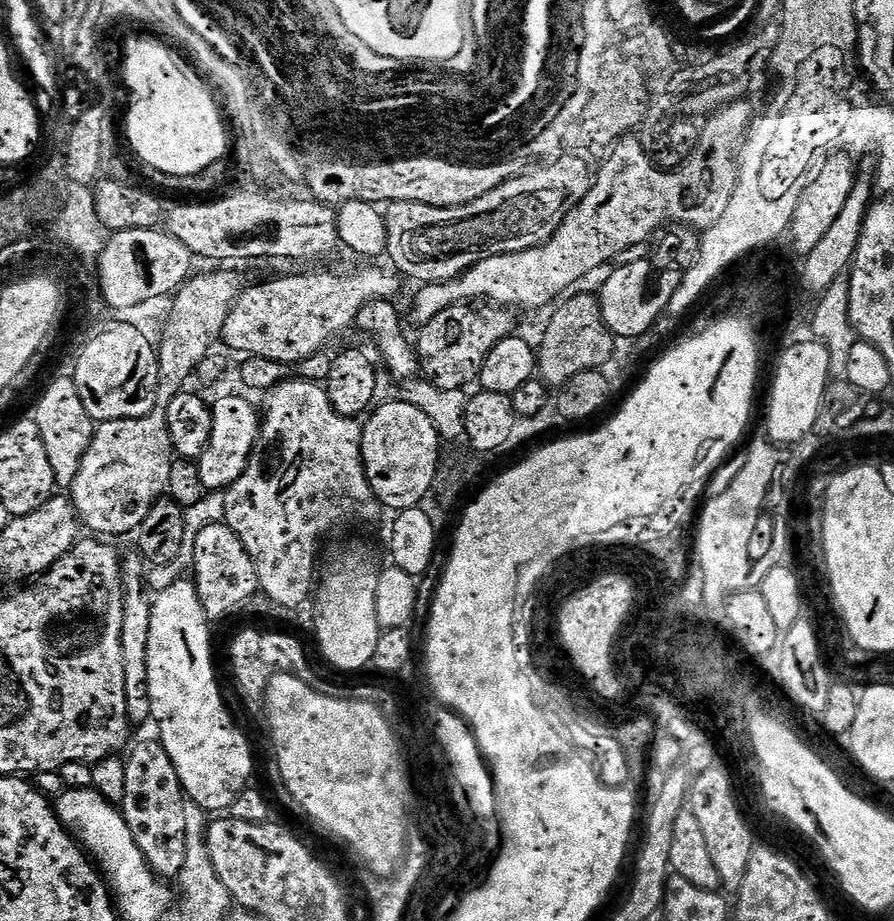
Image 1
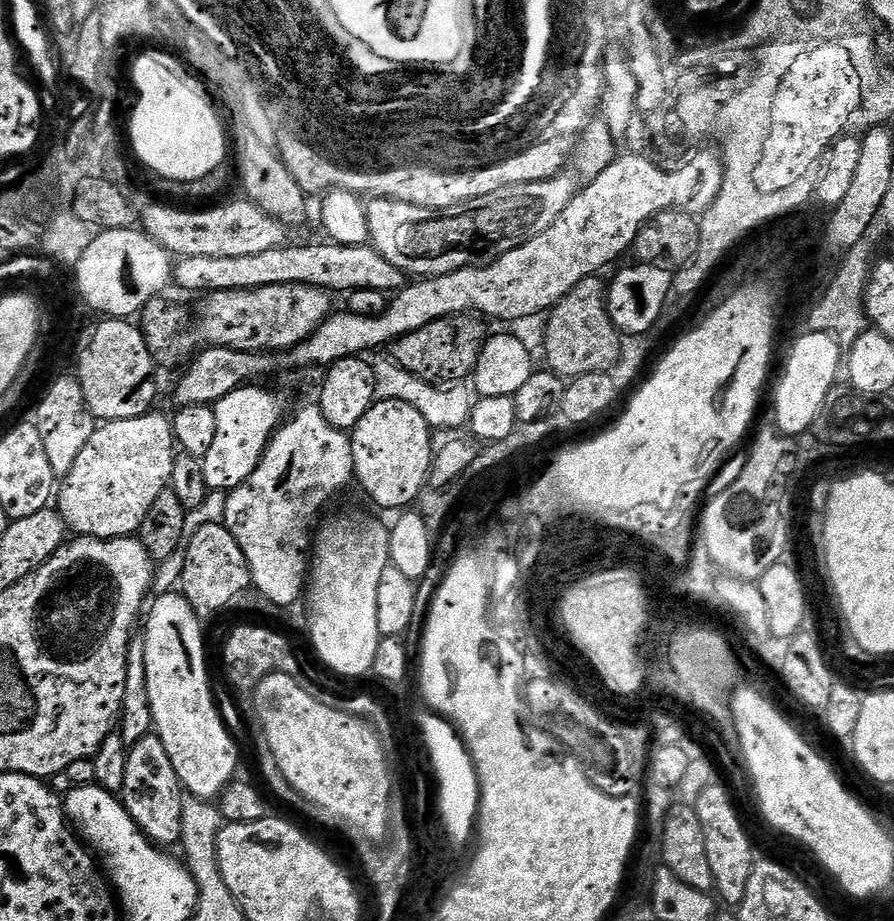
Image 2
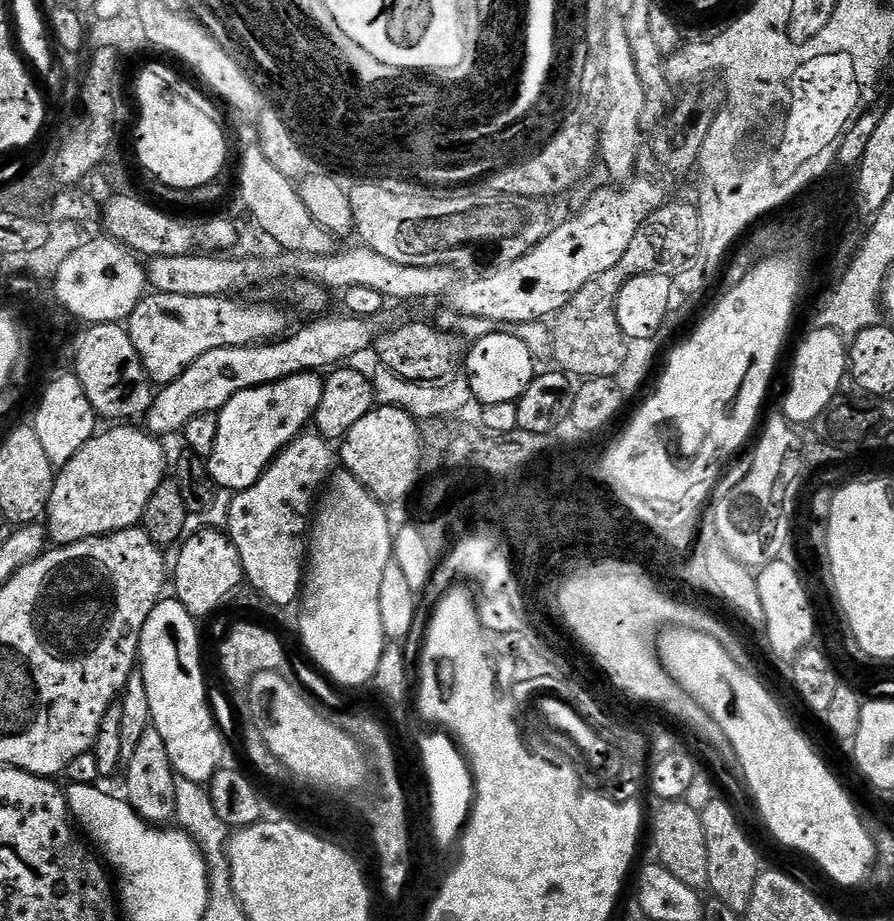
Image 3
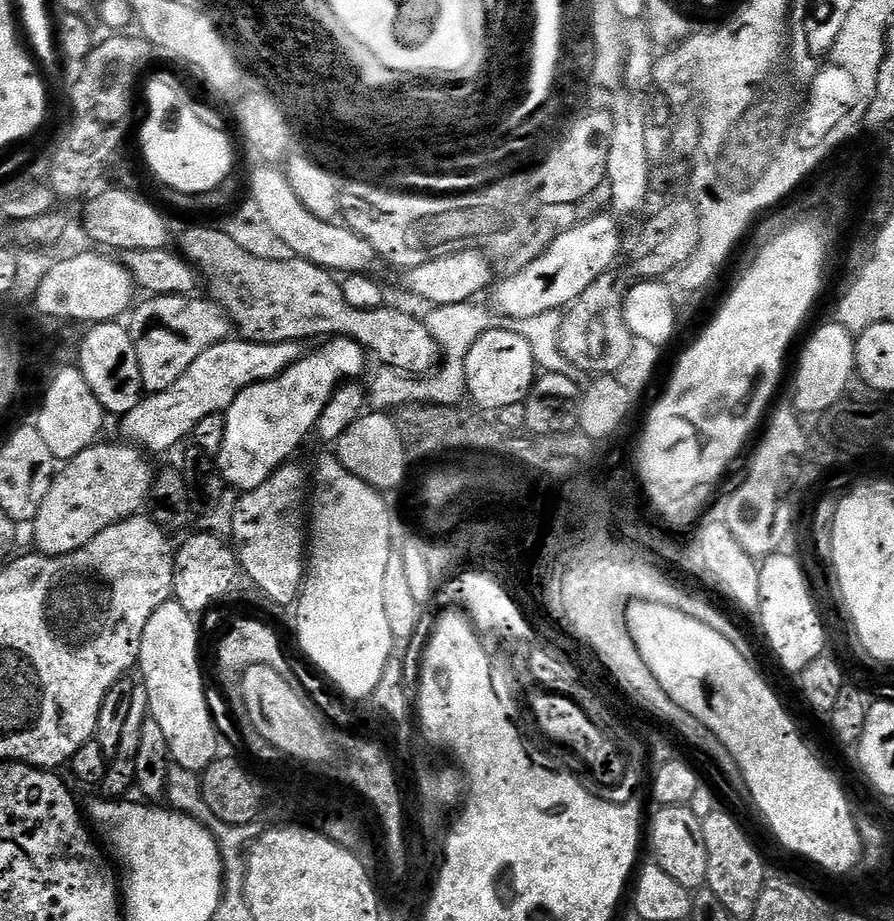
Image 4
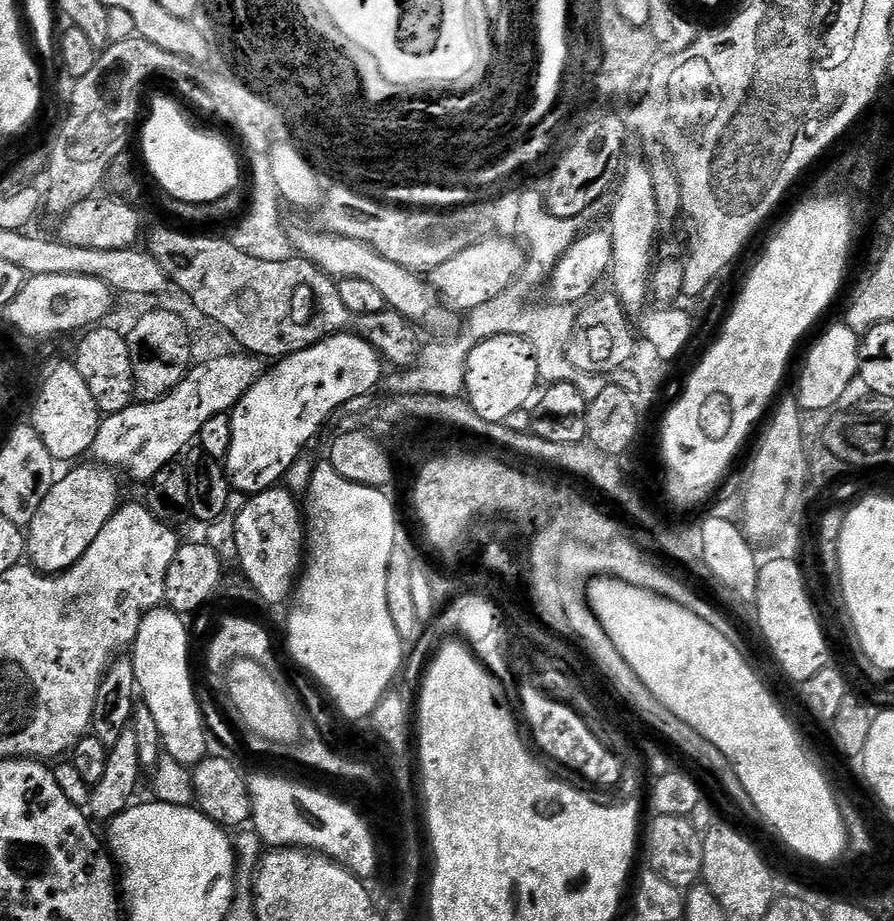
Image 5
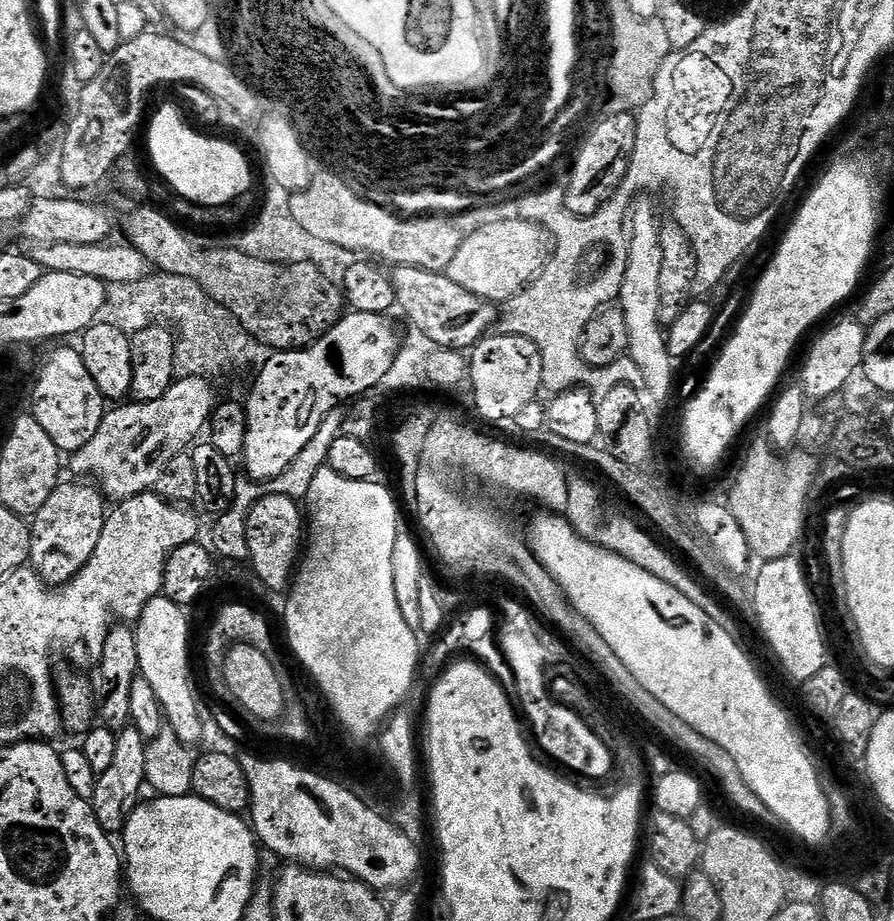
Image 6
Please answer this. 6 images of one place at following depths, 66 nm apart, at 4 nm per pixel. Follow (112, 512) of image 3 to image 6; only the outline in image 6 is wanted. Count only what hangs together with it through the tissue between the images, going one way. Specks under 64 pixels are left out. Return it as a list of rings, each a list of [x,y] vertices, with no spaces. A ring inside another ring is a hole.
[[[66,480],[58,484],[30,522],[29,563],[48,587],[67,584],[80,572],[94,552],[98,539],[101,538],[102,526],[107,520],[103,493],[91,483],[73,481]]]

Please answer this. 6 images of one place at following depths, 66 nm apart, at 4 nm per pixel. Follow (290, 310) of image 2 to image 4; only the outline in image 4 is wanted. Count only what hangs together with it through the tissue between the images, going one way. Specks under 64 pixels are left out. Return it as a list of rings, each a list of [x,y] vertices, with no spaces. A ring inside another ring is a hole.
[[[196,294],[190,296],[152,296],[145,299],[148,301],[140,309],[137,307],[131,313],[133,316],[130,331],[136,342],[138,370],[142,370],[145,393],[161,392],[174,386],[174,382],[178,382],[178,378],[182,378],[182,374],[186,374],[186,370],[190,370],[190,366],[194,362],[194,358],[198,358],[198,354],[202,354],[210,346],[229,339],[230,317],[228,313],[215,300],[211,298],[199,300],[198,297],[199,295]]]

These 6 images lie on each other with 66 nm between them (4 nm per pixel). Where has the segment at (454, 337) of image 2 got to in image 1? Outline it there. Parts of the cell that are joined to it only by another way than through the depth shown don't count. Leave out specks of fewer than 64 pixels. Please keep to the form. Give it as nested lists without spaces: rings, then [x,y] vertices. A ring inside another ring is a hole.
[[[472,302],[455,304],[442,310],[442,314],[438,314],[438,318],[430,318],[430,322],[426,322],[419,329],[420,337],[415,337],[414,340],[416,358],[420,362],[423,379],[442,390],[467,389],[468,384],[475,385],[479,381],[480,371],[490,350],[494,350],[494,346],[498,342],[502,342],[507,336],[511,336],[517,331],[516,316],[515,311],[504,306],[497,306],[491,302]]]

